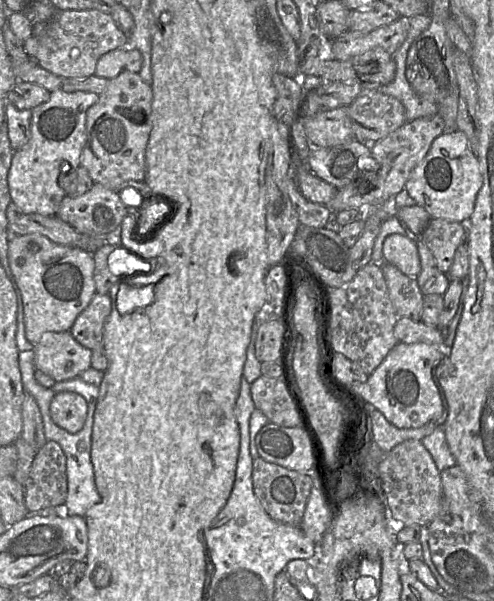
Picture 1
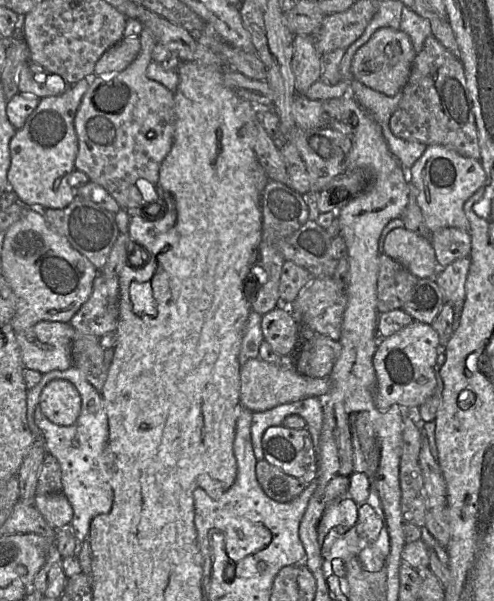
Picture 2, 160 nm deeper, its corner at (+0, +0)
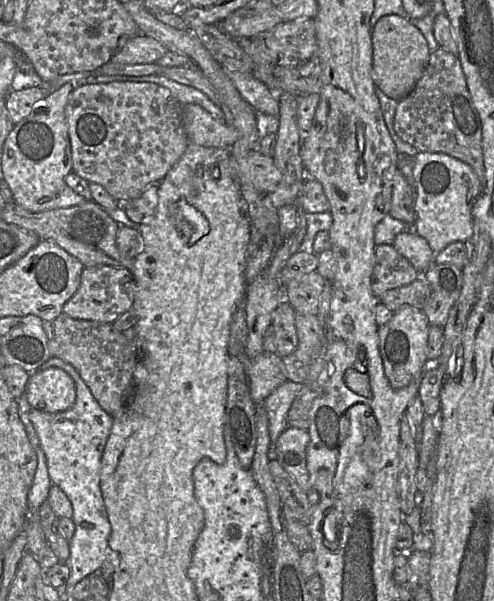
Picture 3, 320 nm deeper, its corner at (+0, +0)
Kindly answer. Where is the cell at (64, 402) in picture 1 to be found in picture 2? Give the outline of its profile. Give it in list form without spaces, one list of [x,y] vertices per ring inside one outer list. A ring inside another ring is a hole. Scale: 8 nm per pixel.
[[[67,380],[50,381],[42,390],[39,408],[47,419],[59,426],[71,426],[81,412],[81,397]]]

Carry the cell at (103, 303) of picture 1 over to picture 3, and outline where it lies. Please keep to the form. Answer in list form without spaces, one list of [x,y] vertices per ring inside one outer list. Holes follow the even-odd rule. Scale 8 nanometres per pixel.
[[[84,267],[80,285],[75,294],[64,304],[62,313],[78,319],[112,324],[124,312],[132,308],[134,281],[131,272],[124,267]]]

